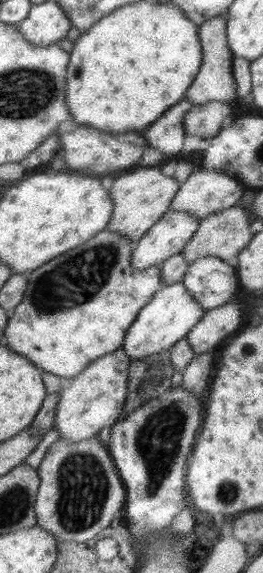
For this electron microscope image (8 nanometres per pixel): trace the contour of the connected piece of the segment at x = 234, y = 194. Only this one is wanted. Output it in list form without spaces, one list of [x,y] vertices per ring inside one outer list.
[[[195,167],[179,186],[170,209],[190,213],[199,220],[233,207],[245,191],[242,181],[214,169]]]

